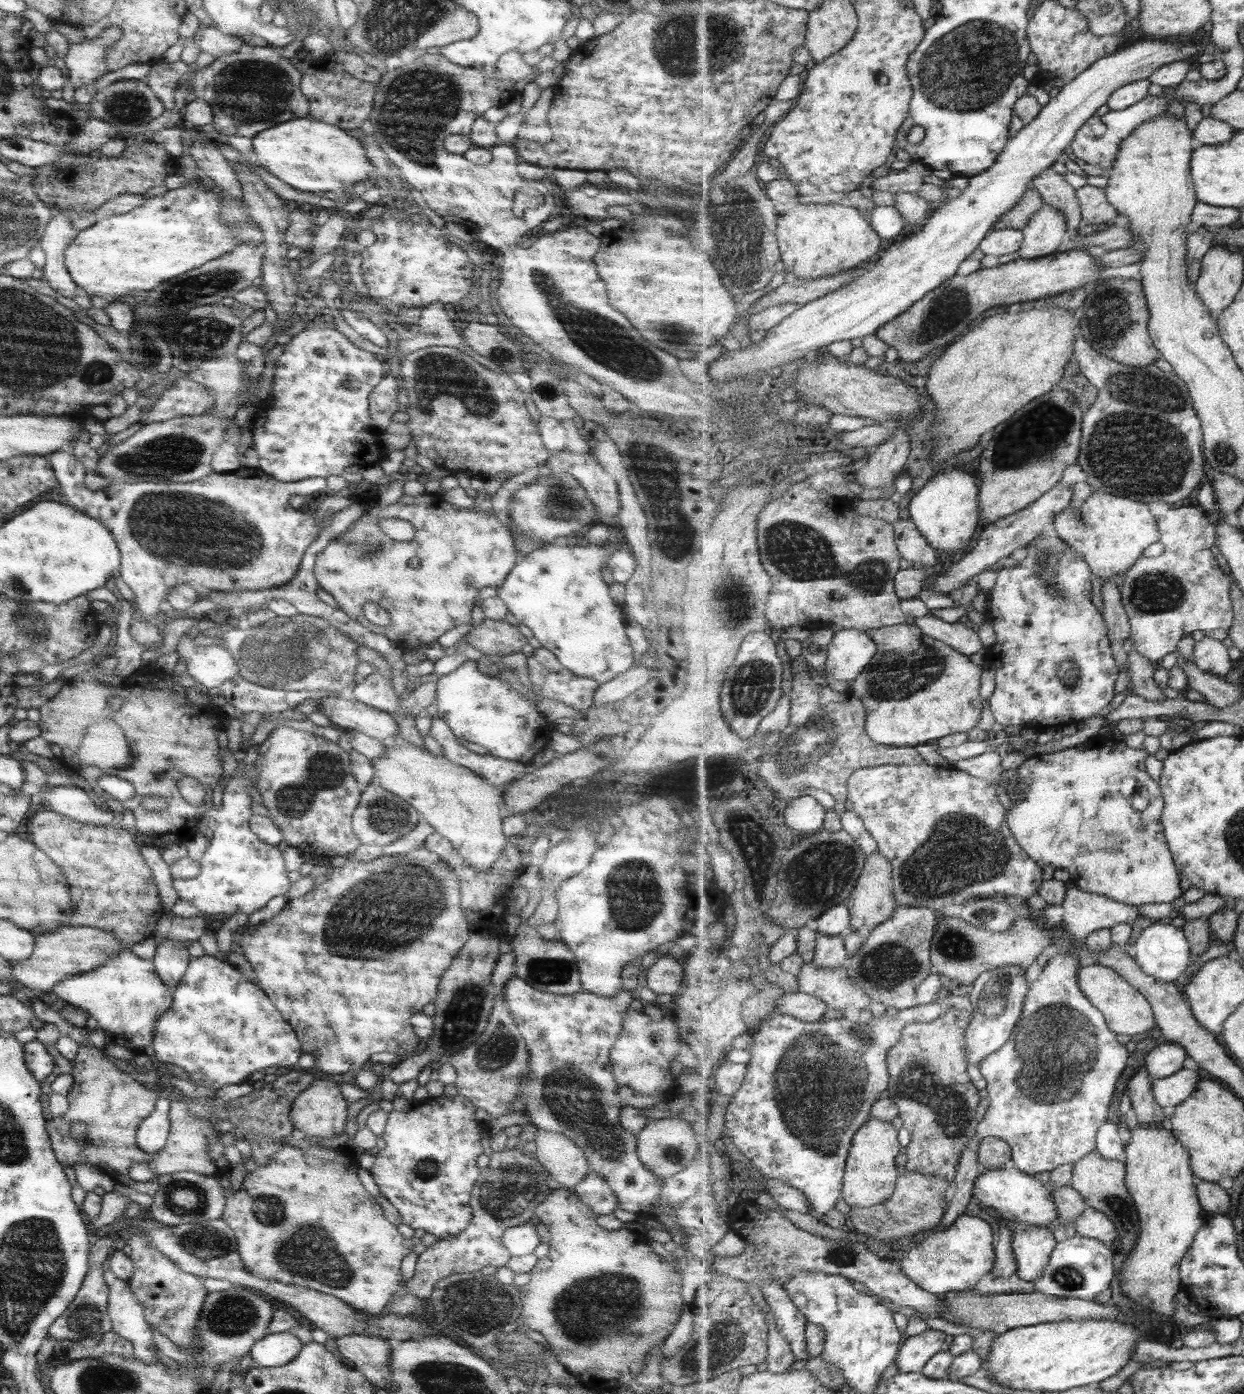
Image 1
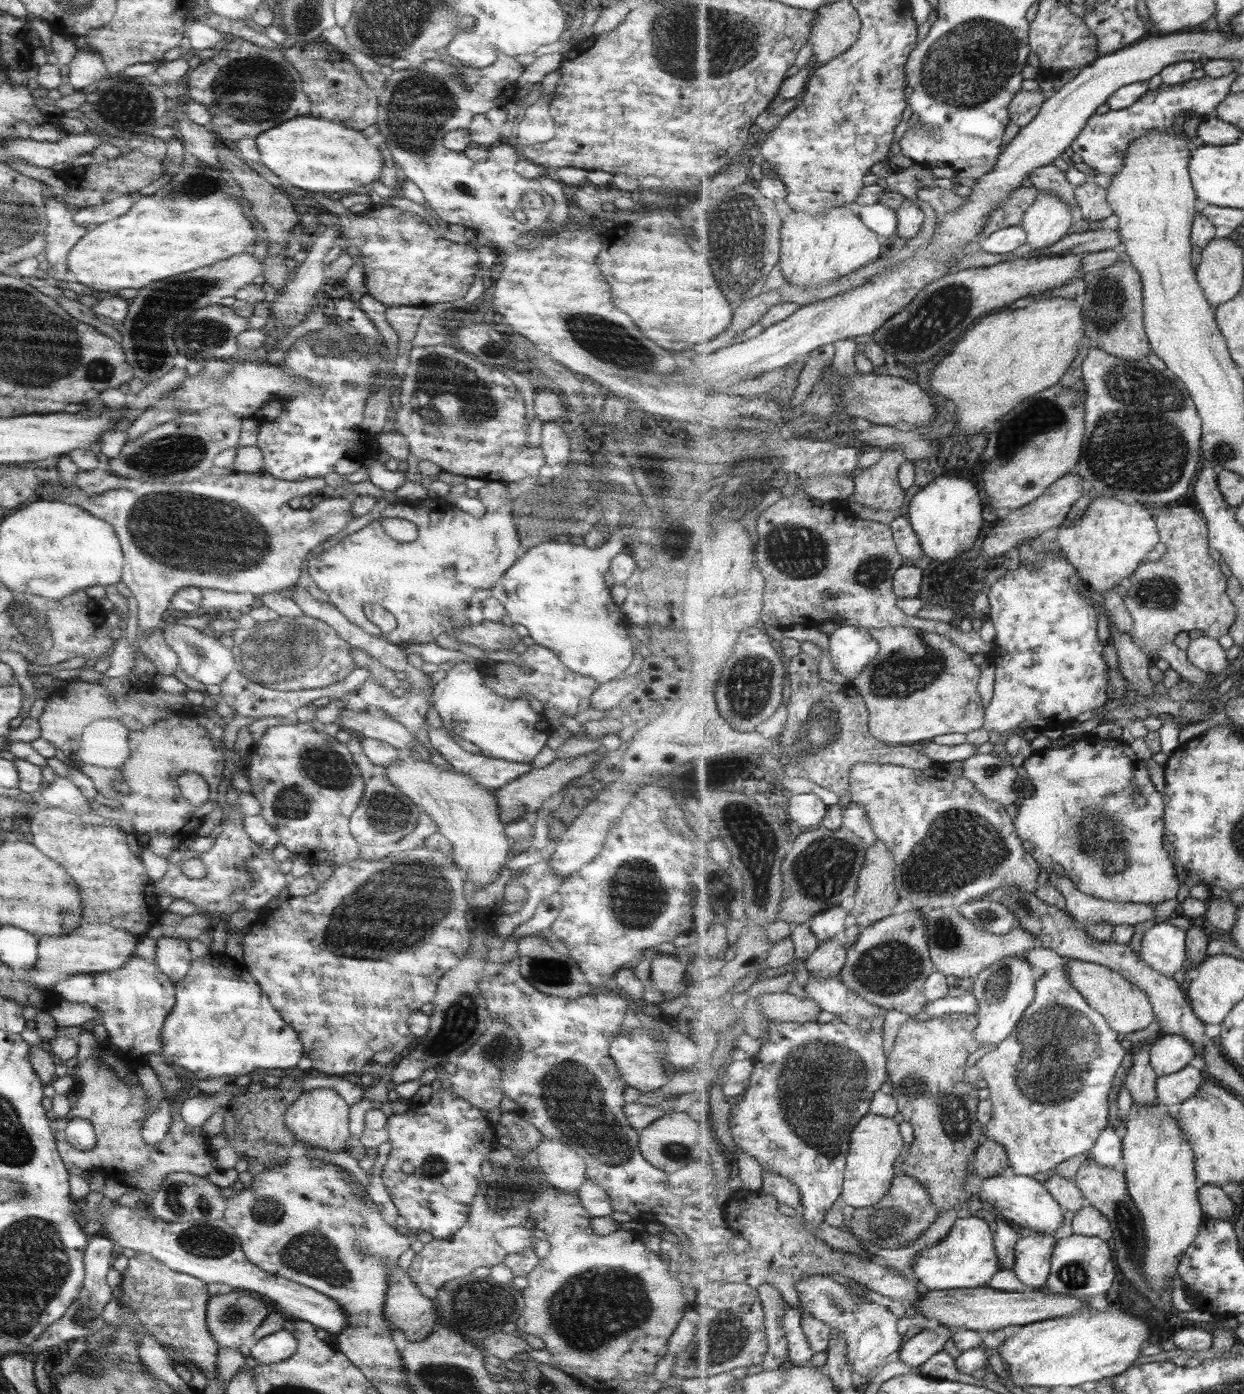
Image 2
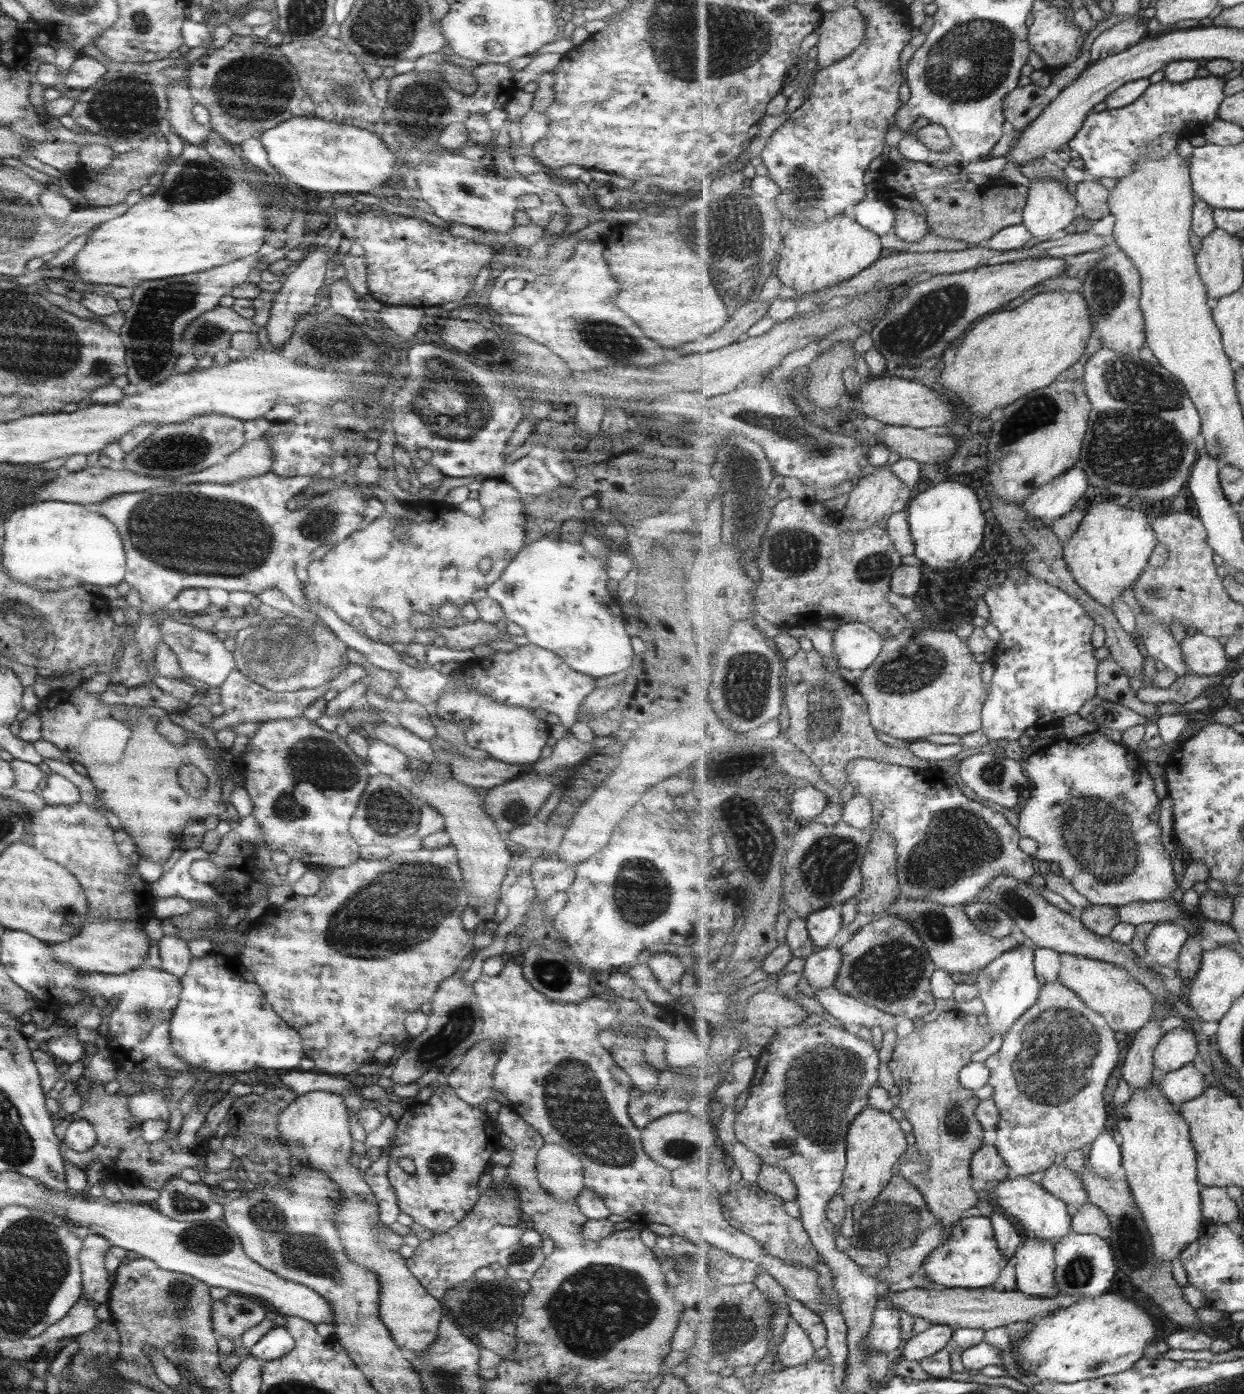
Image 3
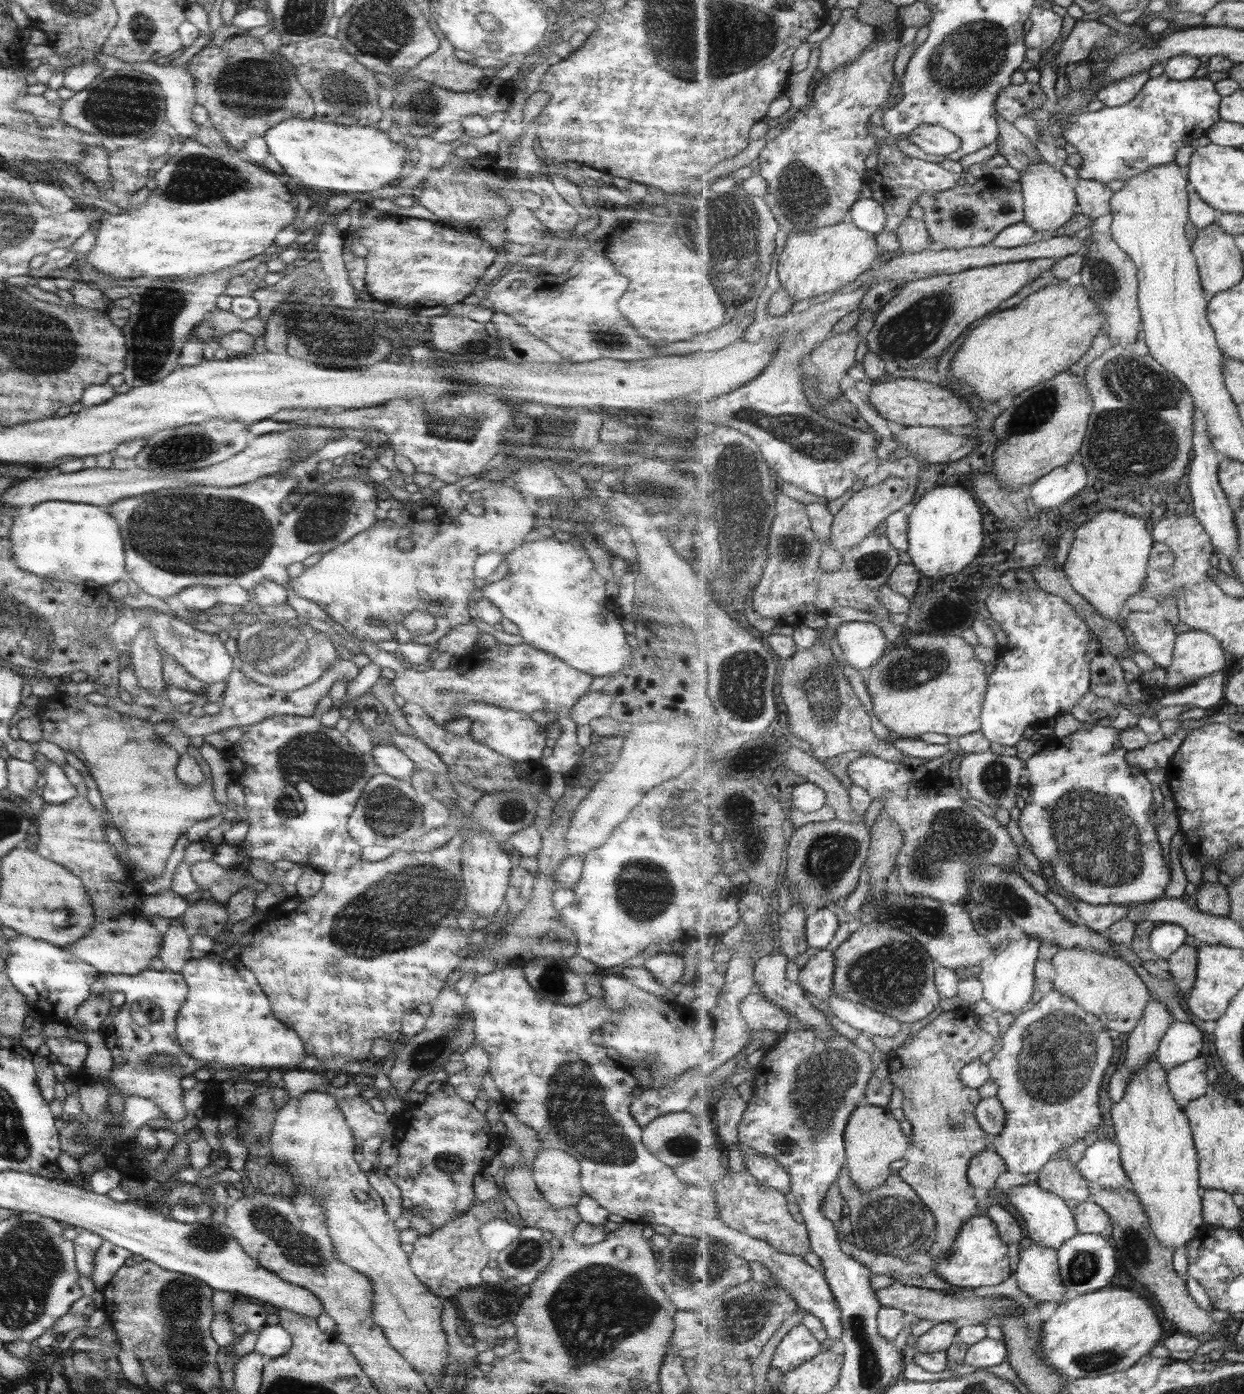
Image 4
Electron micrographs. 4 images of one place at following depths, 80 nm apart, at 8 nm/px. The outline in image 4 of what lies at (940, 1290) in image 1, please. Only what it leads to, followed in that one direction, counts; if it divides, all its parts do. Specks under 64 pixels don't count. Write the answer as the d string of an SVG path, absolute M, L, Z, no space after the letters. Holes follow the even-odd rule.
M982 1213L970 1218L962 1226L962 1232L958 1234L958 1240L950 1250L949 1257L941 1262L939 1258L935 1258L930 1266L955 1288L995 1286L1009 1280L1013 1253L1014 1249L1003 1240L996 1222L988 1214Z

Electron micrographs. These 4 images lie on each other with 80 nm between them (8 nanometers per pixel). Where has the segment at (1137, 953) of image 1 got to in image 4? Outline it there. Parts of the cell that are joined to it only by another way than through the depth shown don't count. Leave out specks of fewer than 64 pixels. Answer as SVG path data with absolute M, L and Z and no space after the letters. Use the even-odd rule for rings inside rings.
M1162 923L1151 934L1151 950L1166 962L1185 945L1189 934L1185 928L1175 924Z

